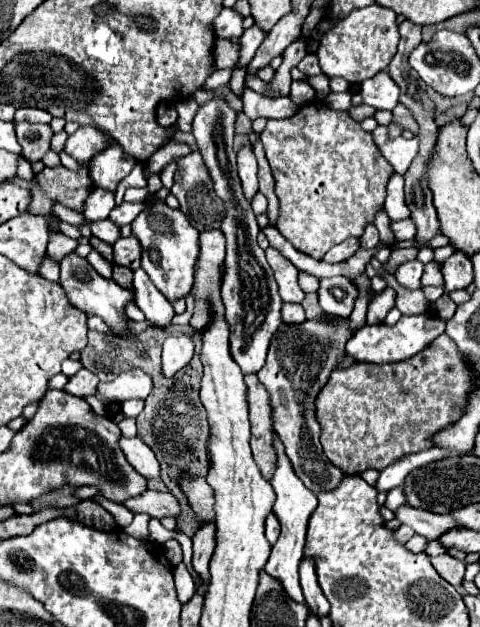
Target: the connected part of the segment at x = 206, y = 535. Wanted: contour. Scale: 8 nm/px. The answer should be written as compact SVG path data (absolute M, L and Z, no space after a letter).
M204 525L196 531L196 535L192 537L192 569L198 573L198 577L202 579L200 585L196 585L196 591L198 593L206 593L206 587L208 587L208 579L210 579L210 573L208 573L208 563L210 563L210 557L214 553L214 527L212 525Z

